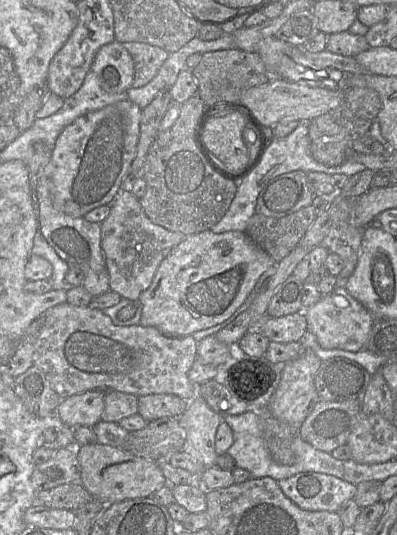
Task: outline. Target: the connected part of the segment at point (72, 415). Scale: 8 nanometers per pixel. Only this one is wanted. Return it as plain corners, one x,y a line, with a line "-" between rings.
88,390
66,397
57,407
56,414
70,427
93,427
102,420
104,393
102,390

